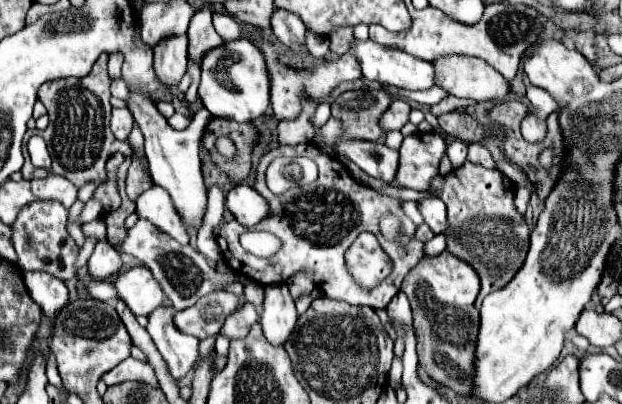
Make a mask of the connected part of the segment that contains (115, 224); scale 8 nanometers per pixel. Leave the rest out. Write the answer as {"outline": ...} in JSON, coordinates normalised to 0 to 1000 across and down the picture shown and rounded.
{"outline":[[[199,480],[196,512],[190,515],[186,525],[169,530],[167,550],[172,559],[172,594],[177,594],[180,604],[193,604],[196,584],[203,584],[201,545],[215,520],[219,520],[219,505],[206,490],[204,480]]]}

